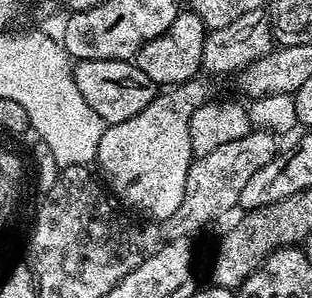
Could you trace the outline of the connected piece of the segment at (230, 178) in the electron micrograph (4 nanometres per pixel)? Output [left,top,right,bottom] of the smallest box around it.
[165,130,277,239]

